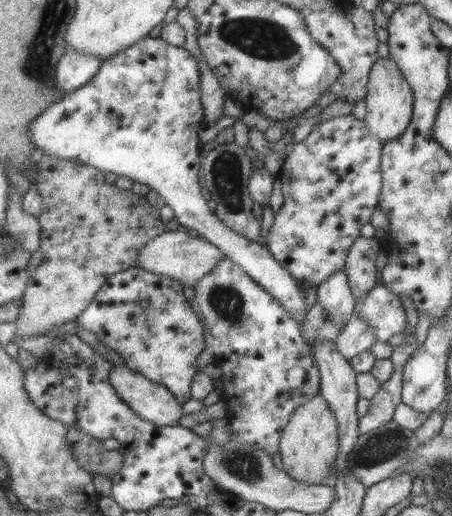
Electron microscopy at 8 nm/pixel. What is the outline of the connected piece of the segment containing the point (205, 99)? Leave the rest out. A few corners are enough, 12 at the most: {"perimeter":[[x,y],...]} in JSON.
{"perimeter":[[196,59],[200,105],[207,123],[223,116],[226,92],[203,59]]}

